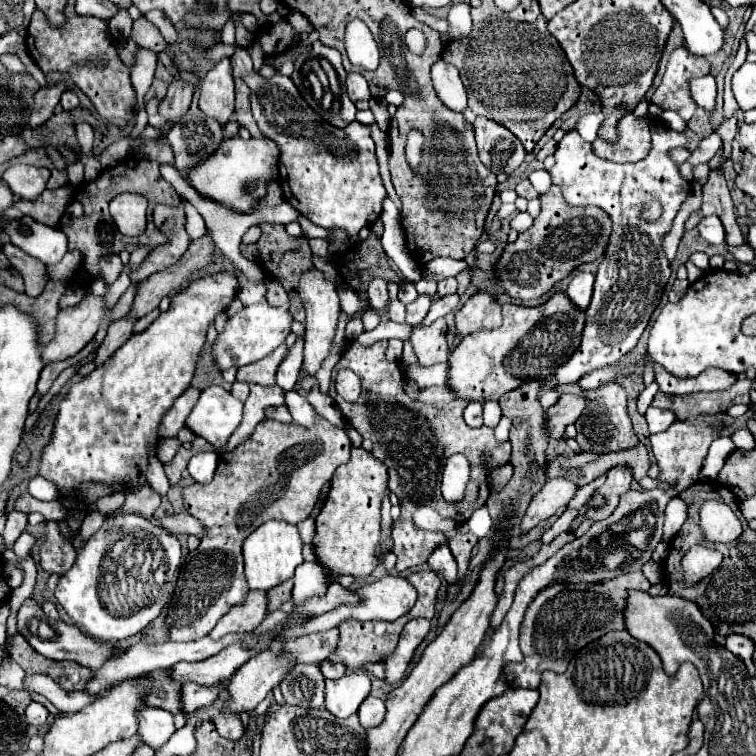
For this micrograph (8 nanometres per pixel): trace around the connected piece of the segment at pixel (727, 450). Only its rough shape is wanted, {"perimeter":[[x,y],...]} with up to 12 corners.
{"perimeter":[[727,434],[717,436],[709,448],[701,480],[719,474],[735,444]]}

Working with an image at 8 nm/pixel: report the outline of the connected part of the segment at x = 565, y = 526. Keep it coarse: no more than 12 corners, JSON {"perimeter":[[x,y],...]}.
{"perimeter":[[567,510],[541,536],[549,544],[557,534],[569,530],[571,518],[581,512]]}

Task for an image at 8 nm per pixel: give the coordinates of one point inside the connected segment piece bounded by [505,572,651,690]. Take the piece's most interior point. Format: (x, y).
(562, 618)

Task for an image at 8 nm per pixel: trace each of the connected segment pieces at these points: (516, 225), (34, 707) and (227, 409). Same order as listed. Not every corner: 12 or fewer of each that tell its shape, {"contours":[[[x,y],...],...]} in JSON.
{"contours":[[[521,212],[511,220],[517,232],[531,228],[533,218]],[[31,702],[25,710],[29,726],[43,726],[49,712],[43,704]],[[221,386],[201,392],[185,426],[221,448],[243,402]]]}

